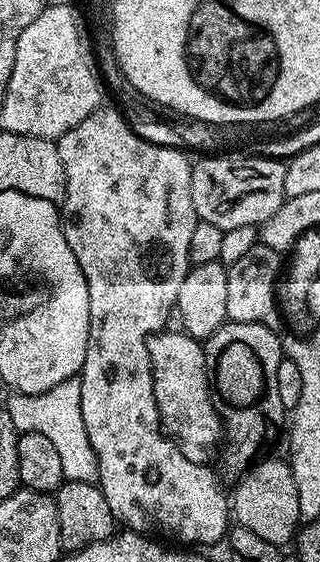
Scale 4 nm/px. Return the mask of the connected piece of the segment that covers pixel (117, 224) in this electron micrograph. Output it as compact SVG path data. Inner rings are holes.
M102 105L96 111L92 111L86 119L79 121L75 129L71 129L60 139L56 140L59 149L59 157L63 161L65 170L65 202L60 208L61 228L67 237L67 245L75 253L79 261L79 269L83 269L83 277L87 281L87 293L89 294L89 336L87 337L87 357L83 357L81 366L81 408L83 409L83 425L87 429L87 437L91 441L91 449L97 458L99 473L97 483L100 486L103 497L107 497L107 505L111 509L114 520L122 528L136 531L138 535L156 537L161 541L174 539L177 545L193 545L189 543L217 543L226 538L231 526L231 503L221 492L217 479L203 463L192 463L183 457L180 446L165 434L159 409L153 392L153 370L149 364L147 353L147 341L151 335L166 326L165 323L174 314L177 298L179 297L179 285L183 285L183 277L190 269L189 250L191 249L191 233L199 222L197 210L191 201L191 159L184 150L175 147L160 147L154 143L148 143L143 137L139 137L131 129L131 125L125 120L116 106Z

